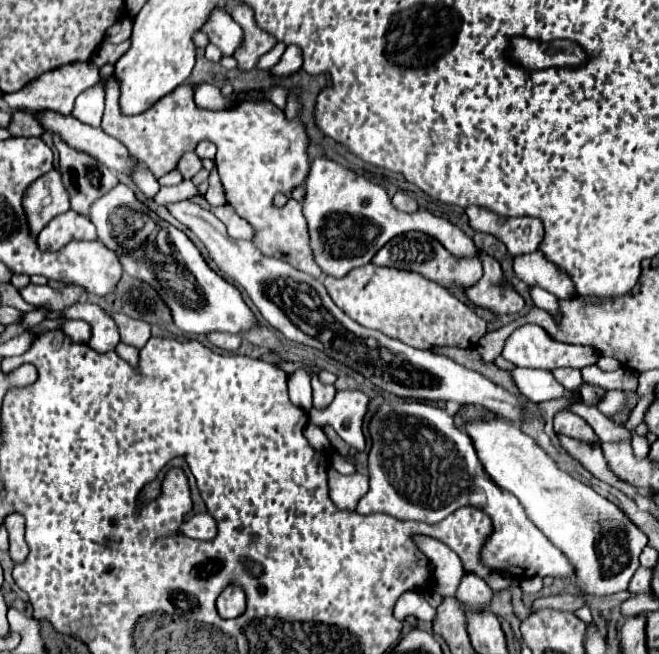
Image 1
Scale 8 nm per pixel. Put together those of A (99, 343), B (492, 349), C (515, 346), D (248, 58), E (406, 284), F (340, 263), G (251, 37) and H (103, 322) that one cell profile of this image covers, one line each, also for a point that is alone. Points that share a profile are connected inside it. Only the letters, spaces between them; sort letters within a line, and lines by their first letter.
A H
B
C
D G
E
F

